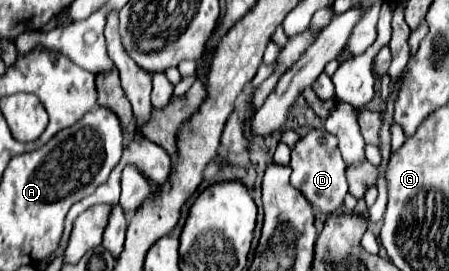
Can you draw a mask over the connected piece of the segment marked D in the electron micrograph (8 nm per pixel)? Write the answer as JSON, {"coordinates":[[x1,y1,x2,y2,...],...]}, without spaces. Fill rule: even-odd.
{"coordinates":[[309,130,291,150,291,182,297,190,303,192,303,196,321,212,331,214,341,208,341,202,347,194,347,180,345,180,345,162,341,158,341,152,337,148,337,138,333,134,319,130]]}

